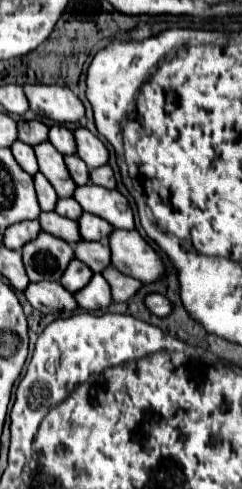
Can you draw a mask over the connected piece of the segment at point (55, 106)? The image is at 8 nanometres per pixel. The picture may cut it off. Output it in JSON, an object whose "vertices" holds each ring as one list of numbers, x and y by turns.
{"vertices":[[27,84,25,94,31,102,31,112,49,118,53,122,81,122,85,118,85,106,79,96,67,86]]}

